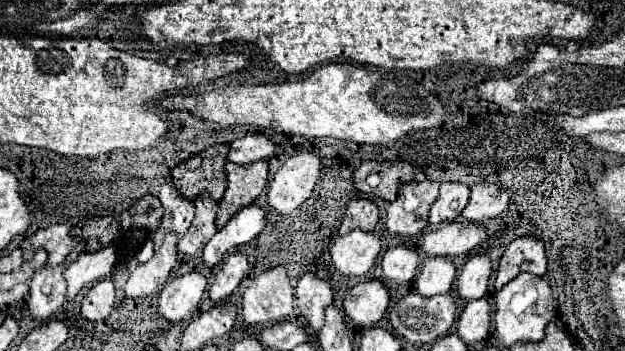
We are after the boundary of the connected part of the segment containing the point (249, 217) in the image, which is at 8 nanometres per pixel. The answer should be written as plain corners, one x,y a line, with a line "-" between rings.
256,204
242,208
222,230
216,232
216,236
206,244
202,252
202,262
208,268
214,268
222,262
226,254
230,254
236,246
250,242
260,234
266,222
266,212
258,208

